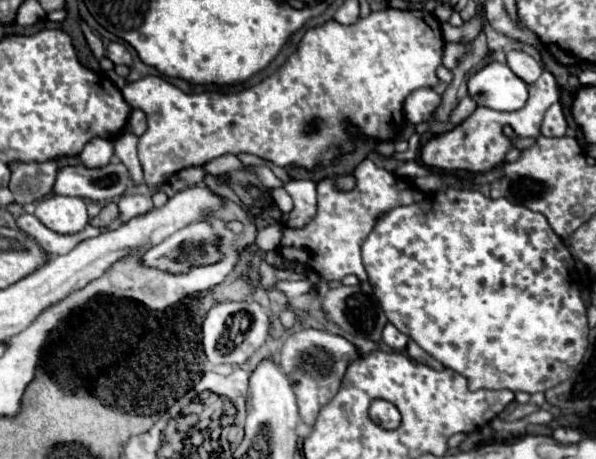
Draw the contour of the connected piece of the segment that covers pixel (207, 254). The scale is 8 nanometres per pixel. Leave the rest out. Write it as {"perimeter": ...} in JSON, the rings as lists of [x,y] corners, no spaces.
{"perimeter":[[[195,222],[185,226],[183,230],[171,234],[161,244],[153,246],[143,262],[147,266],[159,266],[171,272],[183,272],[191,266],[217,262],[217,240],[207,222]]]}

